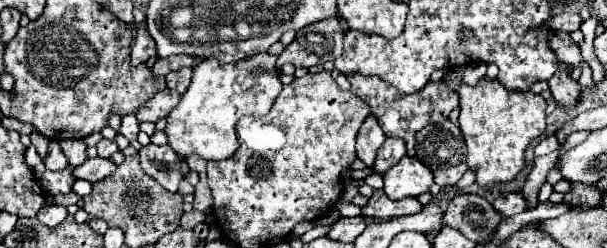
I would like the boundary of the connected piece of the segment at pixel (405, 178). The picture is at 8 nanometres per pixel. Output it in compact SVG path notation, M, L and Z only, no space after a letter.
M403 157L395 167L391 167L385 175L385 195L393 201L403 197L417 197L433 185L433 173L415 157Z

